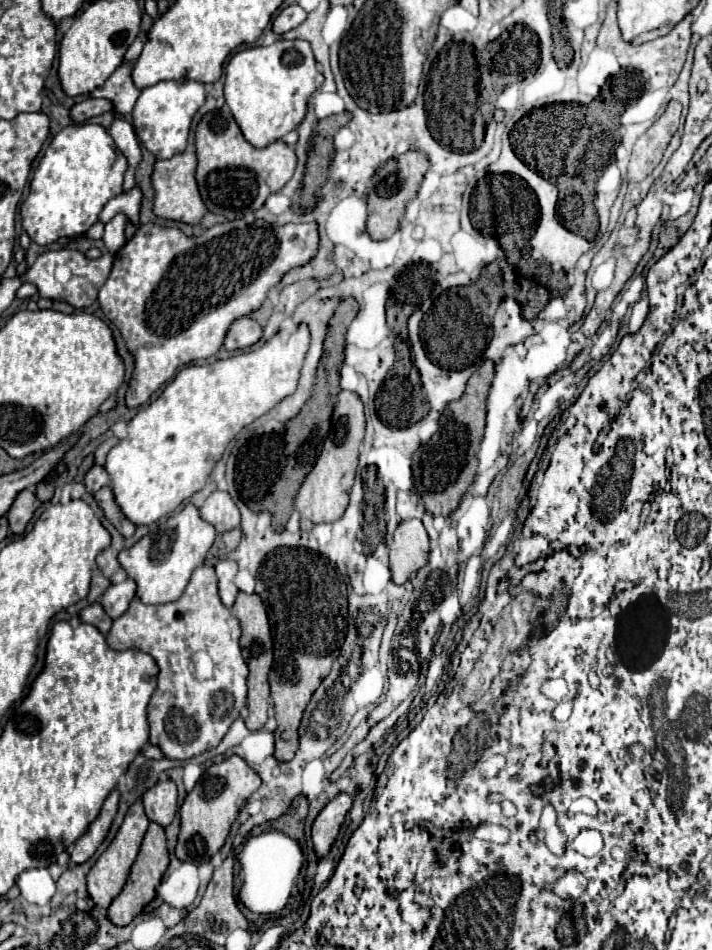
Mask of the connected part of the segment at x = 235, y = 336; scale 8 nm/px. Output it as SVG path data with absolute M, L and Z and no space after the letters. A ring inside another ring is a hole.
M245 316L245 318L237 318L237 322L233 322L233 326L229 326L227 334L225 334L225 348L227 350L239 350L239 348L247 348L251 344L255 344L261 338L263 330L261 326Z

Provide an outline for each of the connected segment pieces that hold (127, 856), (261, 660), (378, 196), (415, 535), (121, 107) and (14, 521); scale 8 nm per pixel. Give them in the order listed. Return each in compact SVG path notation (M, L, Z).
M141 800L133 802L133 806L129 806L127 814L125 814L125 820L117 832L117 836L113 838L113 842L109 844L109 848L97 858L97 862L91 866L89 874L87 874L87 890L89 890L89 896L99 904L99 906L109 906L111 900L121 892L127 876L129 876L129 868L131 864L135 862L137 858L137 852L139 852L139 846L141 846L141 840L143 840L143 834L149 826L149 818L145 816L143 812L143 804Z
M245 592L237 594L237 602L231 606L231 614L241 624L241 632L243 632L241 634L241 650L243 650L243 658L249 666L249 678L247 678L249 718L245 720L245 726L249 730L259 730L259 728L263 728L263 724L267 720L267 710L269 710L267 674L269 674L269 668L271 668L271 662L273 662L273 640L271 640L271 634L269 634L269 620L267 620L267 612L265 612L265 606L263 606L261 598L257 594L245 594Z
M409 150L397 156L397 170L387 174L375 184L373 192L369 192L369 198L367 198L367 234L373 240L385 240L397 230L405 212L405 204L417 194L427 168L429 168L427 156L419 150Z
M405 520L397 526L389 550L391 578L397 586L405 584L413 572L427 564L429 538L421 520Z
M123 64L119 66L109 80L105 82L105 86L97 88L91 92L93 98L109 98L109 102L113 102L113 112L117 114L131 114L135 100L139 96L139 90L135 88L133 80L131 80L131 64Z
M21 490L21 494L17 494L13 506L9 508L7 520L9 520L9 530L13 534L23 534L33 512L35 512L35 494L31 490Z

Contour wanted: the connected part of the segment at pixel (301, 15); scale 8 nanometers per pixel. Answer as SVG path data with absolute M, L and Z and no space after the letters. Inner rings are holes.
M299 4L285 6L285 8L279 12L279 16L275 18L273 30L275 30L277 34L283 34L283 32L287 32L287 30L291 30L291 28L297 28L297 26L305 20L305 16L307 16L307 12L305 12Z

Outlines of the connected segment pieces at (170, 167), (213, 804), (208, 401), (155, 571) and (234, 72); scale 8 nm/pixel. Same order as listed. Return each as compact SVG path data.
M177 154L169 160L157 160L151 174L155 200L153 200L153 212L159 218L185 222L185 224L199 224L199 220L205 214L205 204L199 196L197 182L195 182L195 158L185 158L185 154Z
M231 756L221 764L209 766L205 776L195 784L195 788L187 794L187 798L179 808L181 828L179 828L175 856L185 862L201 864L207 862L213 854L217 854L229 834L229 828L239 808L259 786L261 786L261 778L239 756Z
M299 324L297 330L285 338L281 332L271 336L263 346L241 352L235 356L229 356L225 360L217 360L211 364L201 366L185 366L161 392L161 396L143 406L127 424L129 434L127 438L119 440L117 446L113 446L107 454L105 470L109 472L111 486L115 492L115 500L121 506L123 514L133 524L153 524L155 520L175 512L175 508L191 498L197 490L201 490L213 470L213 466L221 460L225 446L253 420L267 414L277 402L281 402L285 396L293 394L299 380L299 370L303 364L303 358L307 354L311 342L309 328L305 324Z
M187 504L181 512L167 518L155 532L143 536L131 548L121 550L119 564L127 576L137 584L137 598L145 604L161 604L177 600L197 566L203 566L205 556L215 540L217 532L211 524L201 520L199 510L193 504Z
M277 40L271 46L251 46L233 54L225 66L225 102L243 136L257 148L279 140L297 128L307 112L309 96L323 84L311 46L305 40Z

